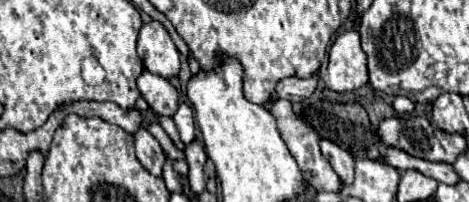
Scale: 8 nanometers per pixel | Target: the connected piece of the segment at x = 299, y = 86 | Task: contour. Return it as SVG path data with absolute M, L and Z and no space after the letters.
M316 75L306 77L306 79L286 77L276 85L276 97L288 99L292 103L302 103L304 99L308 99L314 93L316 85L318 85L318 77Z

